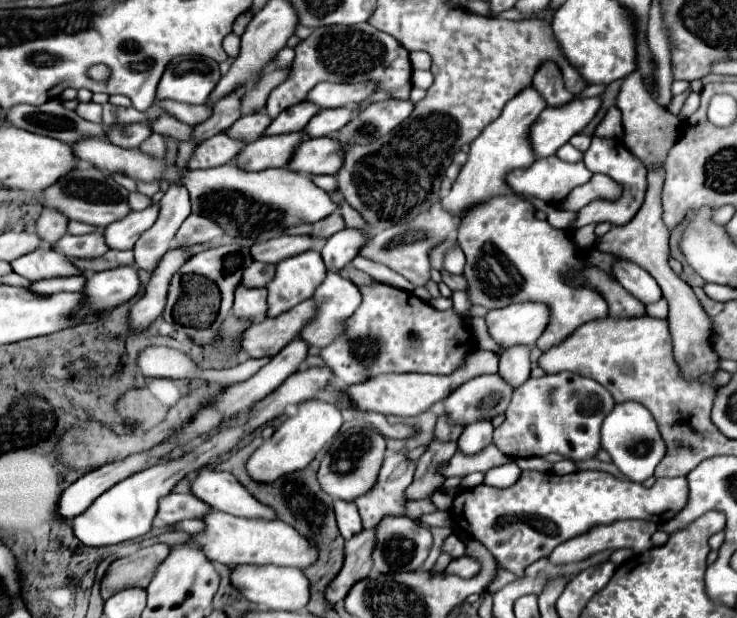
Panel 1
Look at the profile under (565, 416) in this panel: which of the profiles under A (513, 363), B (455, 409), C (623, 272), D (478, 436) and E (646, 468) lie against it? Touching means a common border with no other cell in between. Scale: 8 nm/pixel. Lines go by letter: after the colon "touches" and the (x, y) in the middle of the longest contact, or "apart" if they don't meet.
A: touches (522, 384)
B: touches (510, 401)
C: apart
D: touches (492, 436)
E: touches (602, 424)

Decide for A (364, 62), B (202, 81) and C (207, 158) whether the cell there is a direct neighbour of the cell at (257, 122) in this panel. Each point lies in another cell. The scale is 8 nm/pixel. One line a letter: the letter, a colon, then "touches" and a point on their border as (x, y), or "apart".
A: touches (267, 113)
B: apart
C: touches (235, 137)

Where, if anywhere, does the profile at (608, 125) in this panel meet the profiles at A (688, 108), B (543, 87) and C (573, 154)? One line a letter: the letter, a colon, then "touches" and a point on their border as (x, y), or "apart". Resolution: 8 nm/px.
A: apart
B: apart
C: apart

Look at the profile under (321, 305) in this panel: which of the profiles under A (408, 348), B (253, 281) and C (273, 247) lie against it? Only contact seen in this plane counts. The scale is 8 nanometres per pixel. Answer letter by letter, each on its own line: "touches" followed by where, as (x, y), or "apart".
A: touches (345, 319)
B: apart
C: apart

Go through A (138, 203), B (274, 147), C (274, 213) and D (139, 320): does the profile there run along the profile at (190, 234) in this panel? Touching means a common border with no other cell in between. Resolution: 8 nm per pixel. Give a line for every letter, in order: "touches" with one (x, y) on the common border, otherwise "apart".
A: apart
B: apart
C: touches (211, 220)
D: touches (180, 247)

